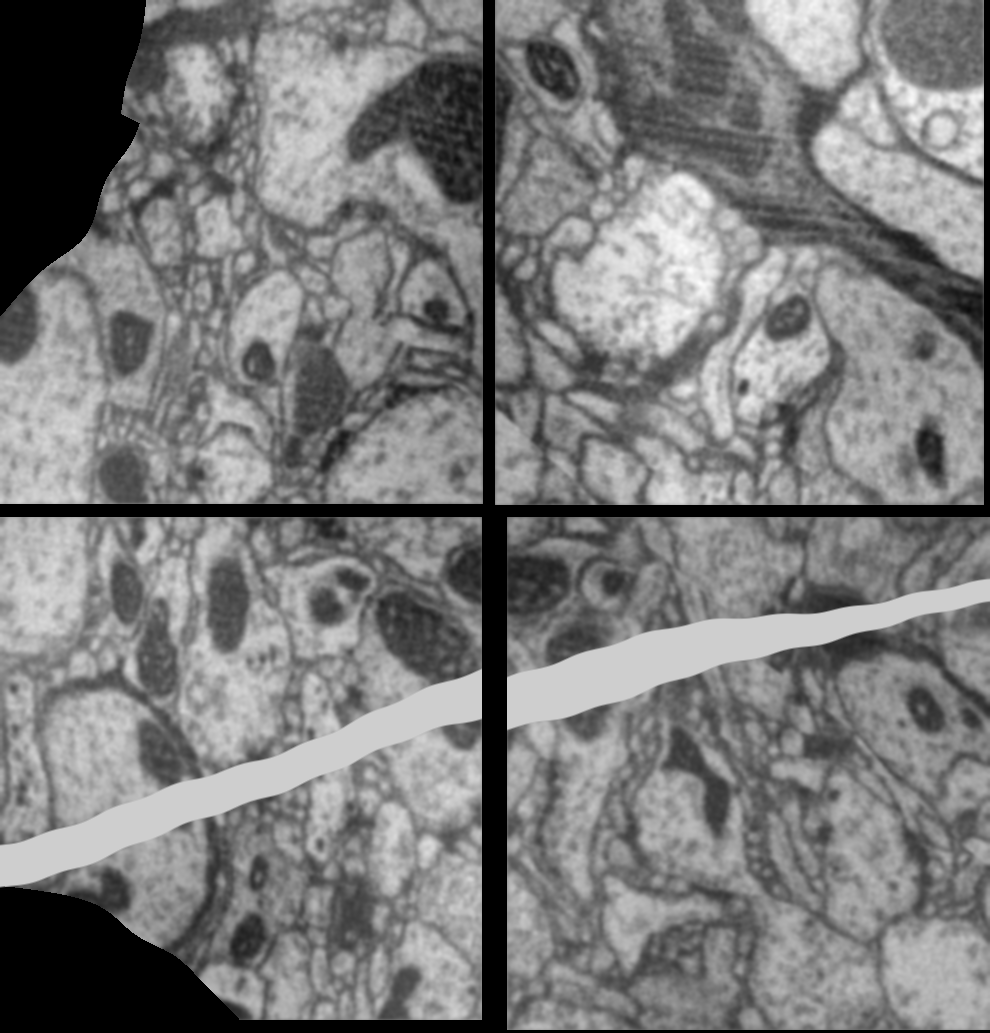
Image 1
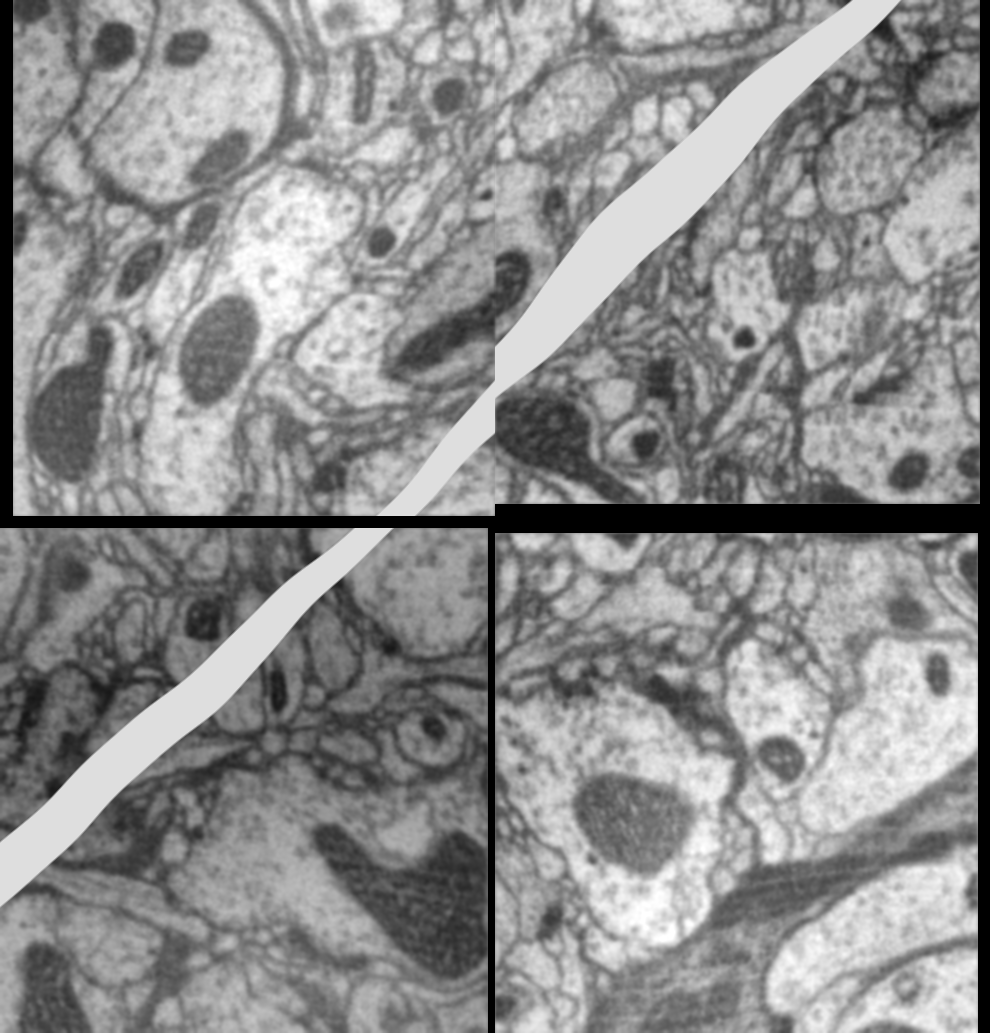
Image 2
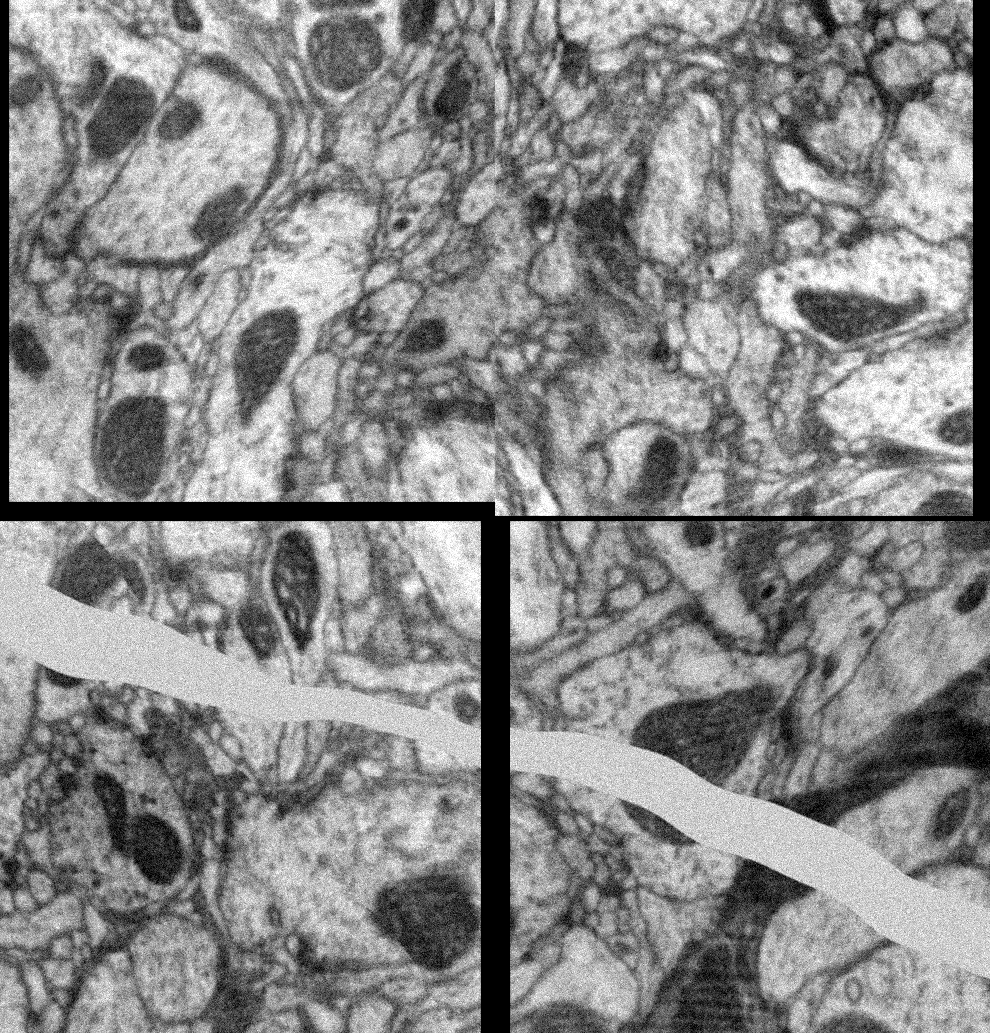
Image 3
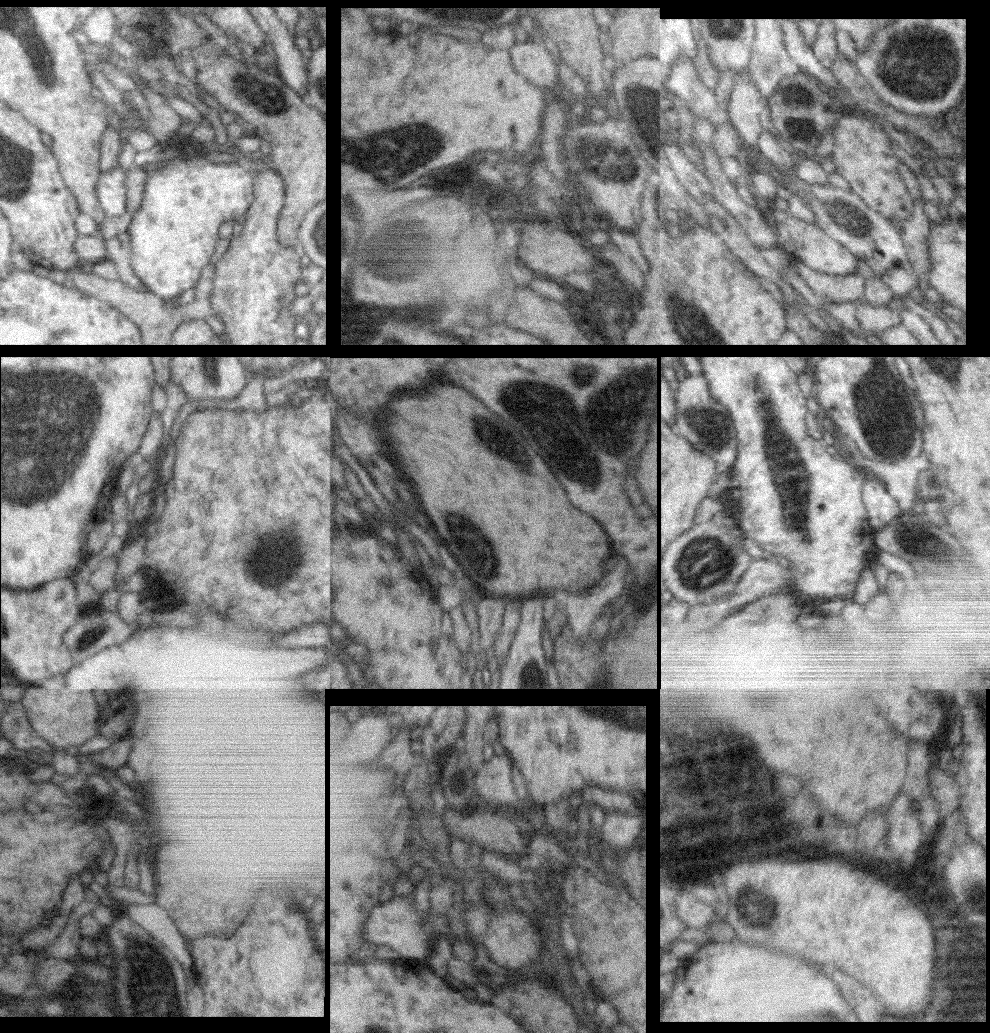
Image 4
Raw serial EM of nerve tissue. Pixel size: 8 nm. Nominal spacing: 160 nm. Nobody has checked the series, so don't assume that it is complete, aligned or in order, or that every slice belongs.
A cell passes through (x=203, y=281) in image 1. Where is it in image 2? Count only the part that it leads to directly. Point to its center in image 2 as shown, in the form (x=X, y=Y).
(x=128, y=639)

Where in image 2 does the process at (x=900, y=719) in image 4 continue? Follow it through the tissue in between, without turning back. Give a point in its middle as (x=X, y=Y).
(x=781, y=720)

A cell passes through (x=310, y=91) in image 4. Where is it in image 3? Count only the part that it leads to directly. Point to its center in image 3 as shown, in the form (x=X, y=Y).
(x=313, y=381)

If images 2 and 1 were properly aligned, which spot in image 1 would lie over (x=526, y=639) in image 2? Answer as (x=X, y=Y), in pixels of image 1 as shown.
(x=548, y=406)

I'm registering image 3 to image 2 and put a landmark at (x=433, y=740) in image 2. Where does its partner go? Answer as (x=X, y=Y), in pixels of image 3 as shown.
(x=463, y=705)

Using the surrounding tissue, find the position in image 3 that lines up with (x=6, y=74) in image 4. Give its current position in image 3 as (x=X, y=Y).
(x=627, y=385)

